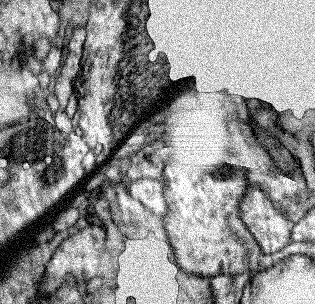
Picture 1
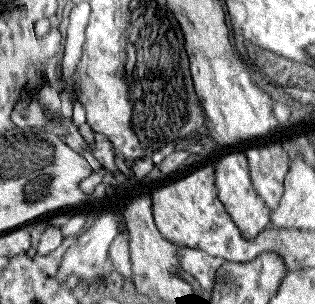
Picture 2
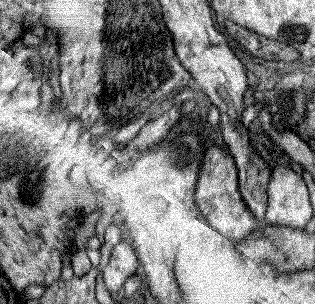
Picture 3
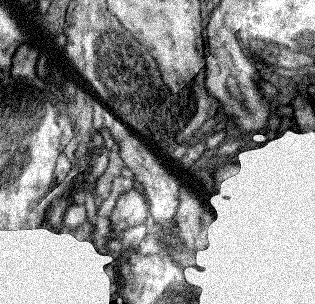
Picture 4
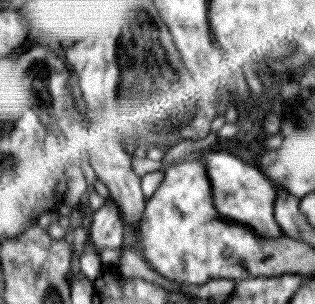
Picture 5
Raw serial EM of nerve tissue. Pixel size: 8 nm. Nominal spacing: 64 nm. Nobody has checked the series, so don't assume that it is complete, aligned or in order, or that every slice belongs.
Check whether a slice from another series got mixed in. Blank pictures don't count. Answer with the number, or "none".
none

